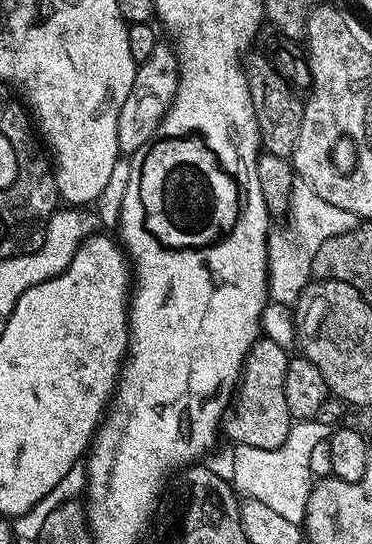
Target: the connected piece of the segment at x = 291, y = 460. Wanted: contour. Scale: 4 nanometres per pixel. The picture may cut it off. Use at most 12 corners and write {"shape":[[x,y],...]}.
{"shape":[[294,421],[281,447],[236,445],[236,495],[300,525],[309,457],[332,425]]}

